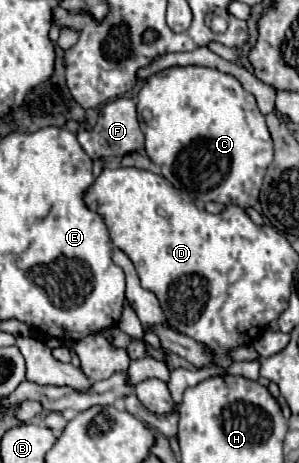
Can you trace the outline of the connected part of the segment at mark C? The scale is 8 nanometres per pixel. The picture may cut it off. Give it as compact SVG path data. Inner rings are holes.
M172 66L160 70L144 82L138 92L136 110L146 136L146 154L176 190L198 202L222 202L240 208L256 204L266 168L272 162L272 138L254 96L234 76L208 66Z

